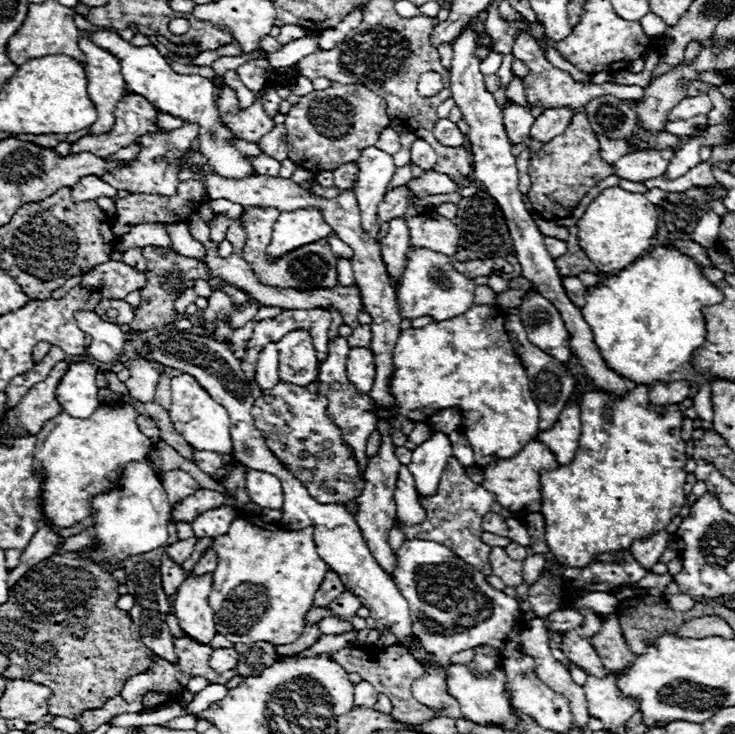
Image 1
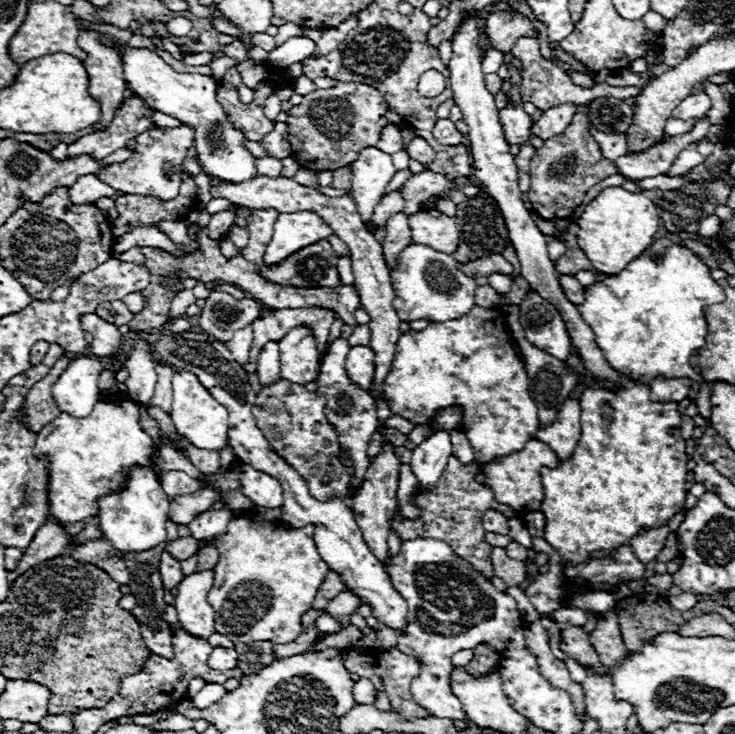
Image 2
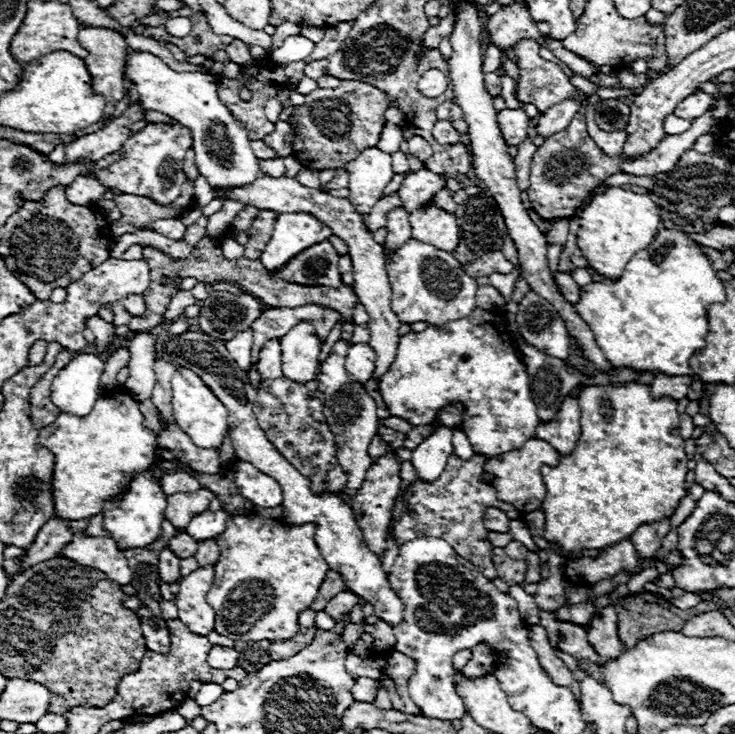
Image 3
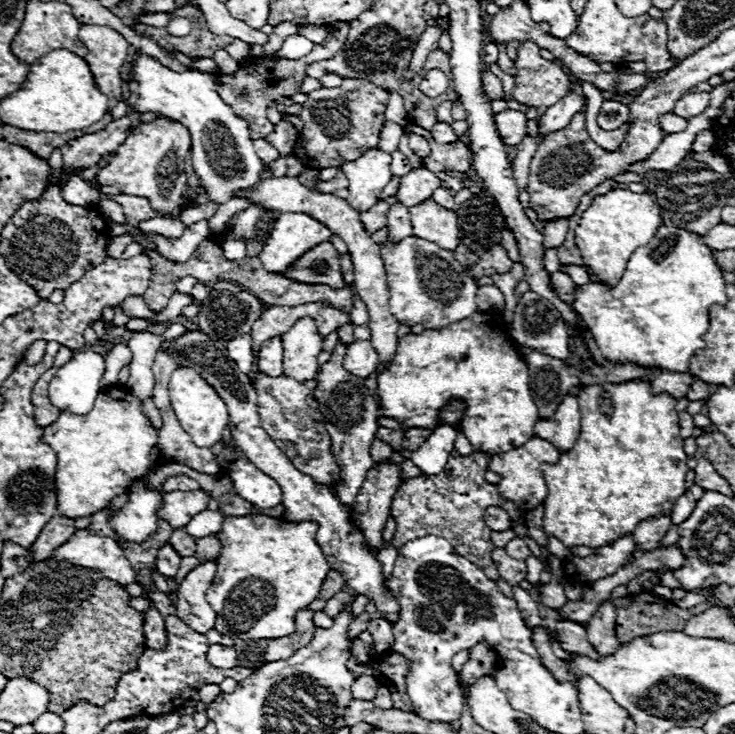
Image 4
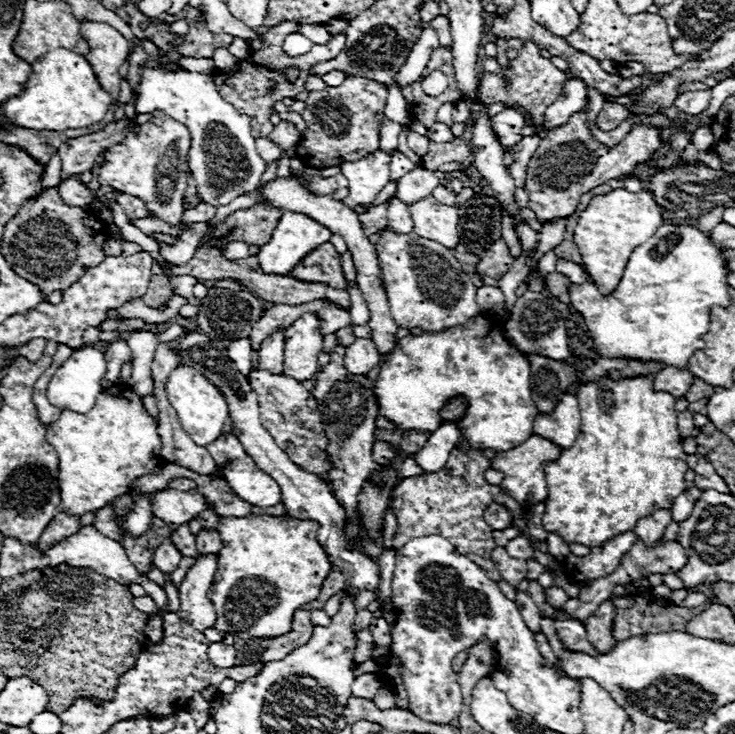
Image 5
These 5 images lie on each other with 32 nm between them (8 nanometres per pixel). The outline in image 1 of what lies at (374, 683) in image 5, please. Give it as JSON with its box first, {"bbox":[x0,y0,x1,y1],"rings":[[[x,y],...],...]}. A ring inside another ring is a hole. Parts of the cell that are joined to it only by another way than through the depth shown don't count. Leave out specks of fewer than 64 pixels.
{"bbox":[354,682,378,708],"rings":[[[360,682],[360,684],[354,688],[354,706],[370,708],[370,706],[376,704],[376,696],[378,696],[378,692],[374,690],[372,684]]]}

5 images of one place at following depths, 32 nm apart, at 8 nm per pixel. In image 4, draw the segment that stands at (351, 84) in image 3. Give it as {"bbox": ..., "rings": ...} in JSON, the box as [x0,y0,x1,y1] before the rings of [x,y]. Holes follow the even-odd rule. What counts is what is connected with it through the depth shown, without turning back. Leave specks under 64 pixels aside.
{"bbox":[294,78,388,170],"rings":[[[346,78],[342,86],[338,88],[320,88],[308,94],[308,100],[304,102],[302,110],[298,112],[298,118],[302,120],[302,130],[298,130],[298,138],[294,144],[294,156],[312,170],[322,168],[338,168],[344,162],[360,158],[368,148],[376,148],[380,140],[380,130],[384,126],[384,110],[388,106],[388,92],[382,88],[376,88],[368,80],[352,80]]]}

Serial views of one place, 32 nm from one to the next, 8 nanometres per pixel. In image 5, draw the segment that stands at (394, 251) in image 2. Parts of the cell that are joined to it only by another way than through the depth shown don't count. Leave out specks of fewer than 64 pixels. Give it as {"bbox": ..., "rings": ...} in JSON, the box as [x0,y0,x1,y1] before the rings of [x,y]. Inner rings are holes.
{"bbox":[388,196,412,234],"rings":[[[392,196],[392,202],[388,206],[388,226],[398,234],[412,232],[412,218],[410,218],[408,206],[396,196]]]}

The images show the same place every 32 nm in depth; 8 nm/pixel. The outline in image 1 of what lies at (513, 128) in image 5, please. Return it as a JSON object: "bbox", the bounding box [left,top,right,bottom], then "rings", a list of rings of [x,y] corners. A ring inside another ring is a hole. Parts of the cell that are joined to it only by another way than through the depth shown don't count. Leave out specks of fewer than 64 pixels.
{"bbox":[504,104,534,144],"rings":[[[512,104],[512,106],[504,108],[504,128],[506,128],[508,140],[512,140],[512,144],[520,144],[520,142],[528,140],[532,122],[534,122],[534,116],[524,106]]]}

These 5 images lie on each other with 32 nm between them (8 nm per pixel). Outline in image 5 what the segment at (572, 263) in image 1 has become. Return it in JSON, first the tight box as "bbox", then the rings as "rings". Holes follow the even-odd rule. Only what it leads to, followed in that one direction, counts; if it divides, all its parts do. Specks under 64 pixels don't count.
{"bbox":[558,238,582,264],"rings":[[[566,238],[560,246],[558,246],[558,252],[560,252],[560,258],[564,260],[570,260],[570,262],[576,262],[576,264],[582,264],[582,258],[580,258],[580,252],[574,244],[572,238]]]}

